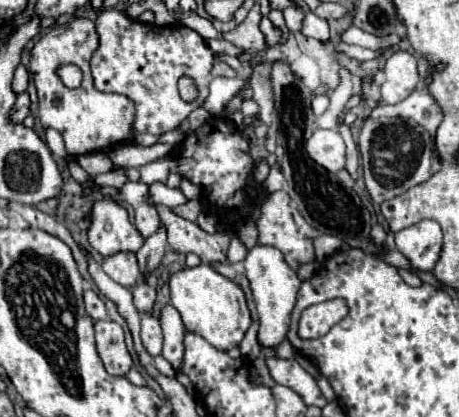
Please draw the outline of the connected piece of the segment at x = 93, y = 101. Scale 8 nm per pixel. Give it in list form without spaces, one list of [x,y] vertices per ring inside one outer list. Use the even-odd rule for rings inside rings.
[[[76,18],[64,26],[54,26],[44,34],[32,48],[30,72],[38,90],[38,116],[44,128],[54,128],[62,134],[66,152],[70,156],[80,156],[94,150],[110,150],[114,144],[132,138],[132,118],[134,102],[122,94],[104,94],[96,90],[90,76],[90,56],[98,46],[96,26],[88,18]],[[64,64],[76,64],[84,78],[74,90],[64,88],[58,68]]]

